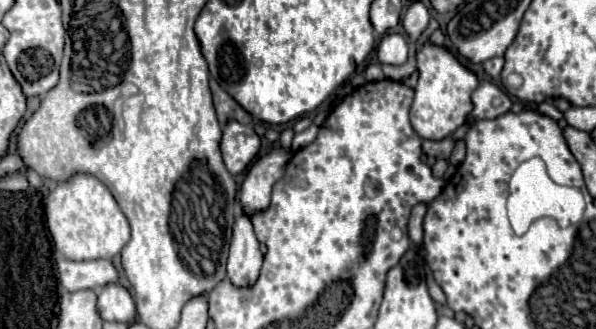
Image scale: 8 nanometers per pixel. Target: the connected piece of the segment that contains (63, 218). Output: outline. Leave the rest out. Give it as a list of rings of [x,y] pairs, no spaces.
[[[74,173],[64,183],[58,183],[56,189],[49,192],[44,199],[45,223],[52,241],[52,259],[63,257],[72,261],[84,259],[112,259],[122,251],[122,247],[130,241],[130,225],[120,211],[116,199],[108,191],[108,187],[88,173]]]

